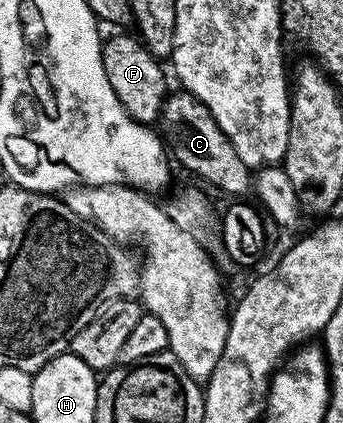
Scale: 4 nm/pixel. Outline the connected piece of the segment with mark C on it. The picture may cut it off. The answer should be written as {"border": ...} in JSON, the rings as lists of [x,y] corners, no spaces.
{"border":[[[182,88],[176,91],[176,94],[175,91],[168,93],[163,99],[161,115],[161,134],[173,158],[175,153],[176,160],[185,169],[192,170],[197,176],[196,179],[204,178],[209,185],[216,186],[227,194],[235,194],[231,196],[247,196],[247,193],[250,195],[253,190],[252,167],[247,166],[241,156],[237,156],[237,148],[233,148],[225,132],[221,132],[209,108],[205,108],[205,104],[201,104],[201,100],[197,100],[197,96],[189,91]]]}

